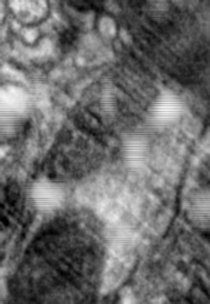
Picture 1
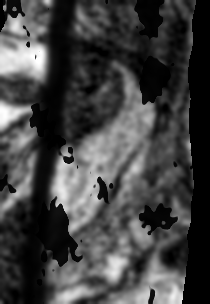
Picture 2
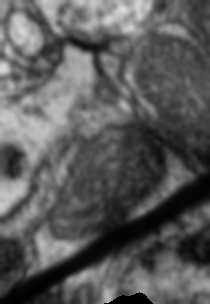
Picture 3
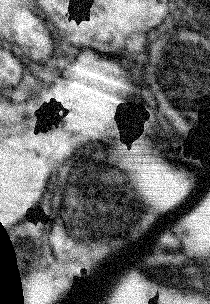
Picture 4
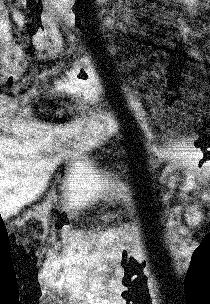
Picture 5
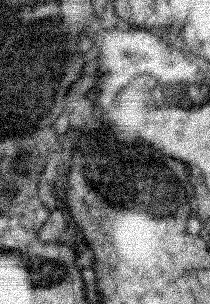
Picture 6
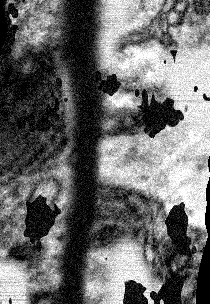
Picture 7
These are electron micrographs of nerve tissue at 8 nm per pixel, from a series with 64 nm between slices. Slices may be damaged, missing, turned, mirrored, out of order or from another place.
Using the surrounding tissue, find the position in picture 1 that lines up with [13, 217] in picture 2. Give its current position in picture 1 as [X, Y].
[32, 255]

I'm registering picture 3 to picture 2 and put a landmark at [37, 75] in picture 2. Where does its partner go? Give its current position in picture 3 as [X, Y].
[17, 138]

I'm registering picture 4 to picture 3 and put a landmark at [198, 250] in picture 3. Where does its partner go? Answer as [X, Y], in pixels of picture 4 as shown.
[209, 275]

